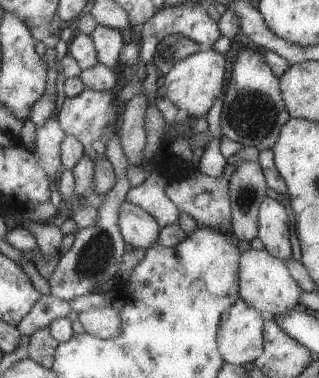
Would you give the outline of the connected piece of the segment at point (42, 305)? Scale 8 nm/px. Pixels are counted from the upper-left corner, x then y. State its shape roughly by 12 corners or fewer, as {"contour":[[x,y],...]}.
{"contour":[[42,295],[17,324],[31,337],[51,322],[67,317],[67,301]]}

